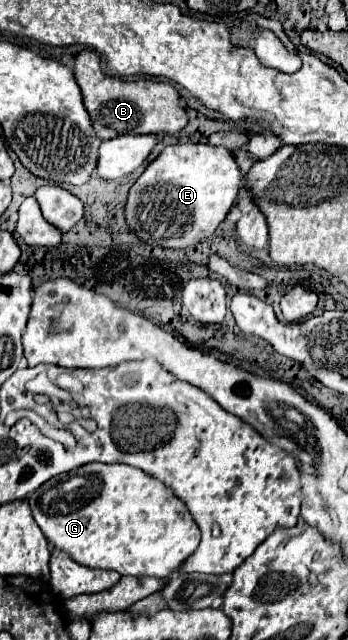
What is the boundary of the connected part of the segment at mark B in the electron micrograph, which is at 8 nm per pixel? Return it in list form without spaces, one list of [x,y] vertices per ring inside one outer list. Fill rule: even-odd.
[[[83,50],[75,56],[75,78],[83,92],[85,108],[101,140],[123,134],[173,134],[185,128],[187,112],[179,104],[179,92],[161,80],[121,80],[101,68],[101,56],[95,50]]]

